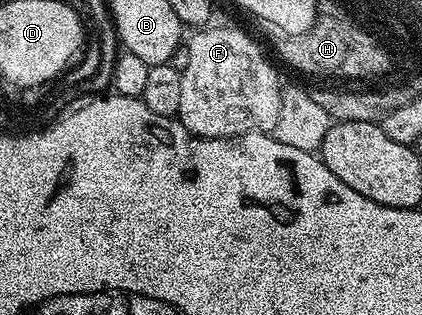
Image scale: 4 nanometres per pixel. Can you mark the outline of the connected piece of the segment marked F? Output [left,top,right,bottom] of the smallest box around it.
[177,25,282,139]

